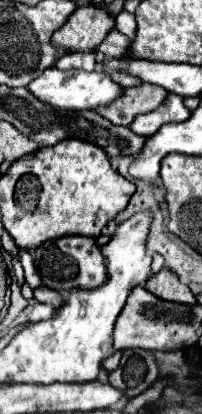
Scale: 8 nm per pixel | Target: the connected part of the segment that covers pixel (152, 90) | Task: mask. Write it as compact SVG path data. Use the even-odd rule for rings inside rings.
M141 84L139 88L125 88L125 96L117 100L117 104L109 104L109 108L95 108L101 116L107 116L113 124L127 126L131 124L133 116L151 112L163 104L167 98L167 90L155 84Z

